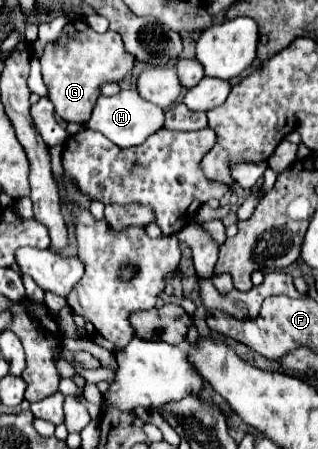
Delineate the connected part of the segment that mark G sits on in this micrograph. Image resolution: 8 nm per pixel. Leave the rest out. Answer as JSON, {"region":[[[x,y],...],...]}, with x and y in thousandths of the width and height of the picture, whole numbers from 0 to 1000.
{"region":[[[258,40],[220,45],[201,58],[195,80],[138,107],[138,120],[126,129],[132,174],[176,254],[208,272],[270,276],[308,223],[308,187],[327,178],[377,183],[415,156],[421,134],[428,129],[396,116],[384,80],[371,71],[340,67],[333,76],[308,76]]]}

